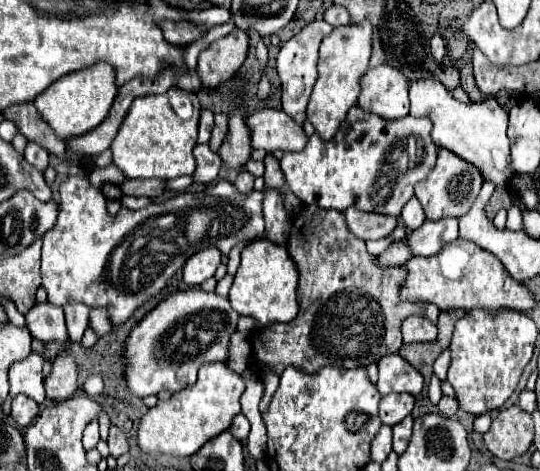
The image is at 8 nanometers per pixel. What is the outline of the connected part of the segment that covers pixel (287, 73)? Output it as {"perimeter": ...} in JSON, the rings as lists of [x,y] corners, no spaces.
{"perimeter":[[[315,19],[305,29],[301,29],[301,33],[297,33],[293,39],[289,39],[287,43],[283,43],[281,49],[279,49],[279,55],[277,55],[277,71],[279,71],[279,77],[281,77],[281,89],[283,89],[281,91],[281,105],[283,105],[283,111],[287,115],[291,115],[299,123],[305,121],[305,107],[307,107],[309,95],[311,95],[313,85],[315,85],[315,79],[317,79],[319,43],[331,31],[333,31],[333,27],[327,21]]]}

